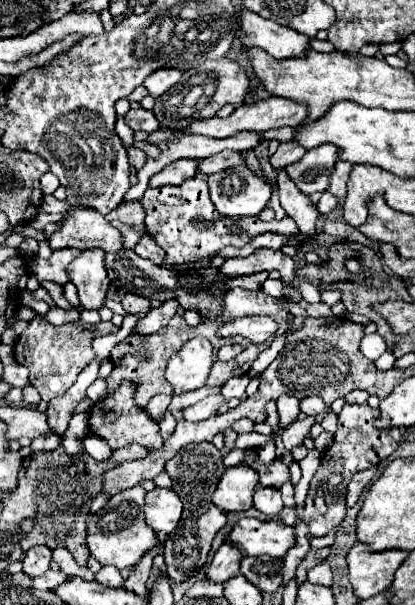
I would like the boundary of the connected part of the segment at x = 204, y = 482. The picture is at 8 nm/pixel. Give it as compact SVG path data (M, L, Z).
M199 442L199 444L187 444L183 452L177 452L175 458L171 458L165 464L165 472L173 480L173 490L179 494L183 500L183 520L179 522L179 528L171 532L171 536L165 542L165 572L169 580L181 584L193 578L193 570L199 570L209 556L211 544L215 534L227 524L225 512L221 512L213 502L211 496L217 488L217 482L221 480L225 466L221 452L211 444L211 442Z

